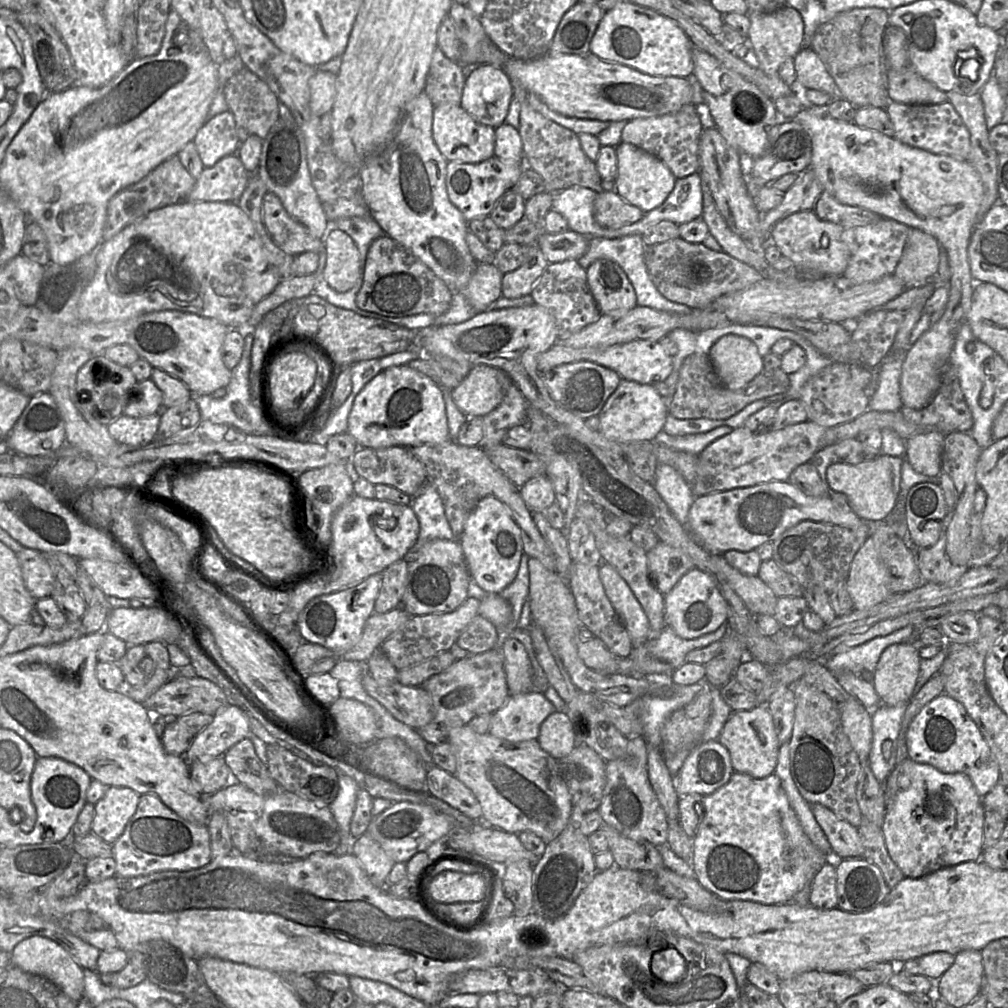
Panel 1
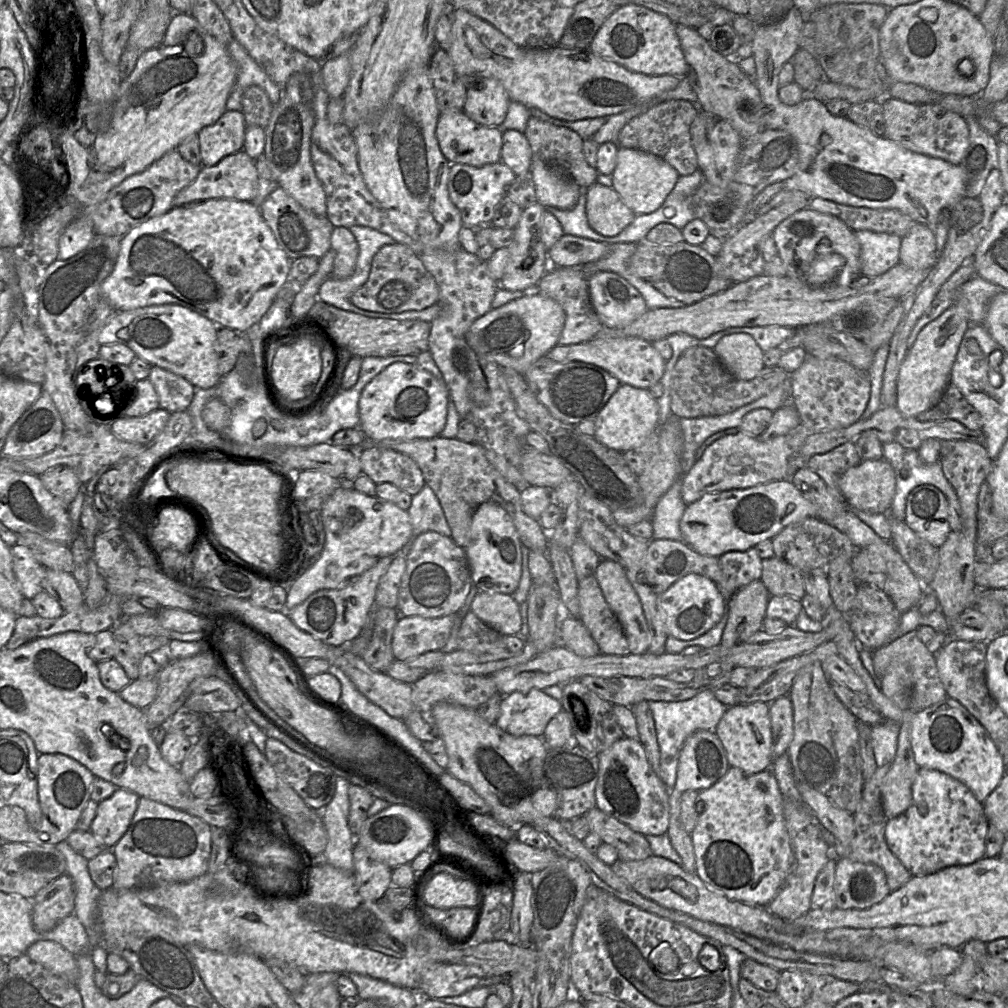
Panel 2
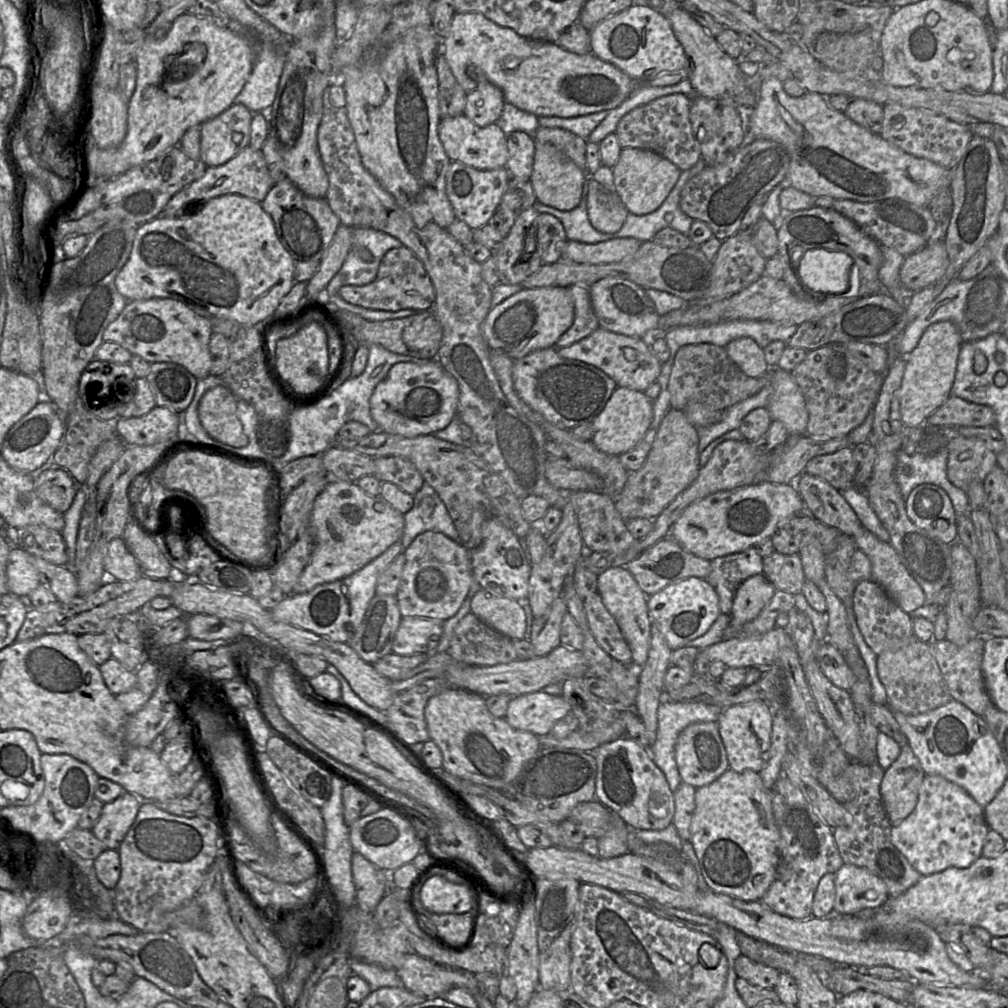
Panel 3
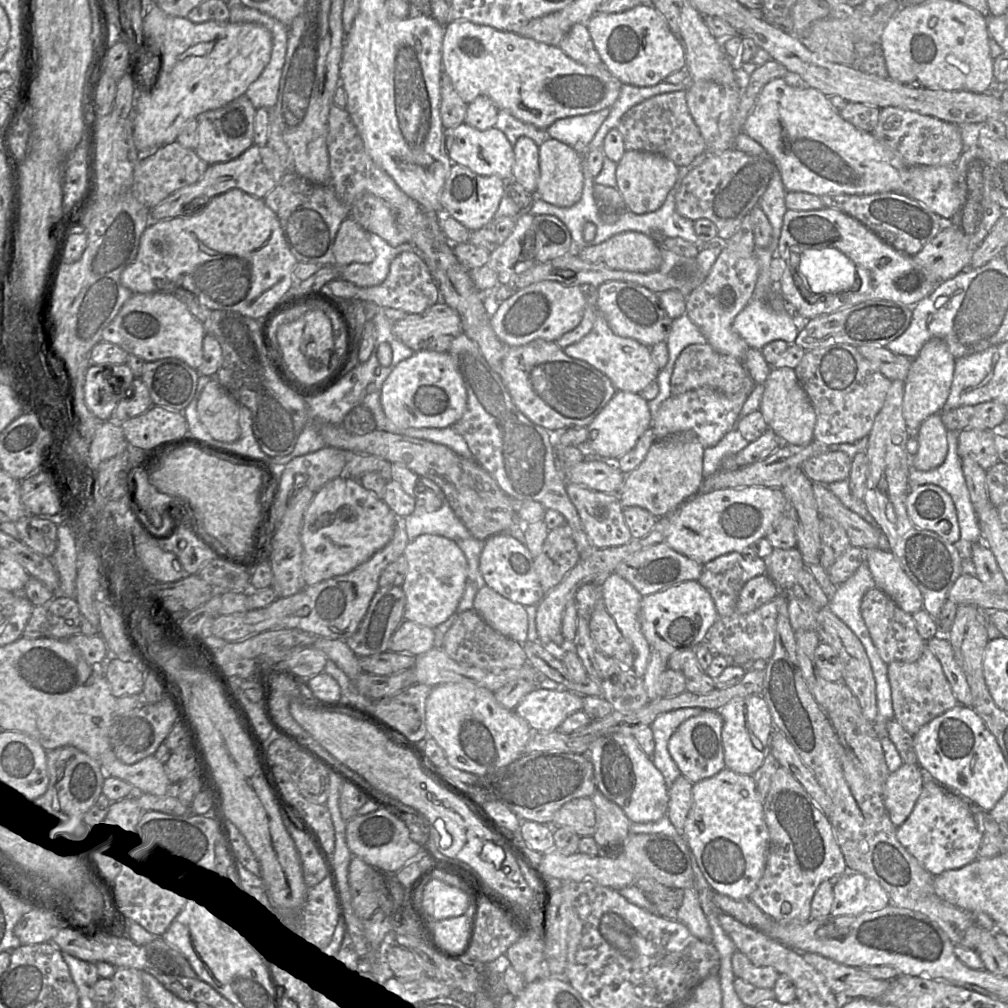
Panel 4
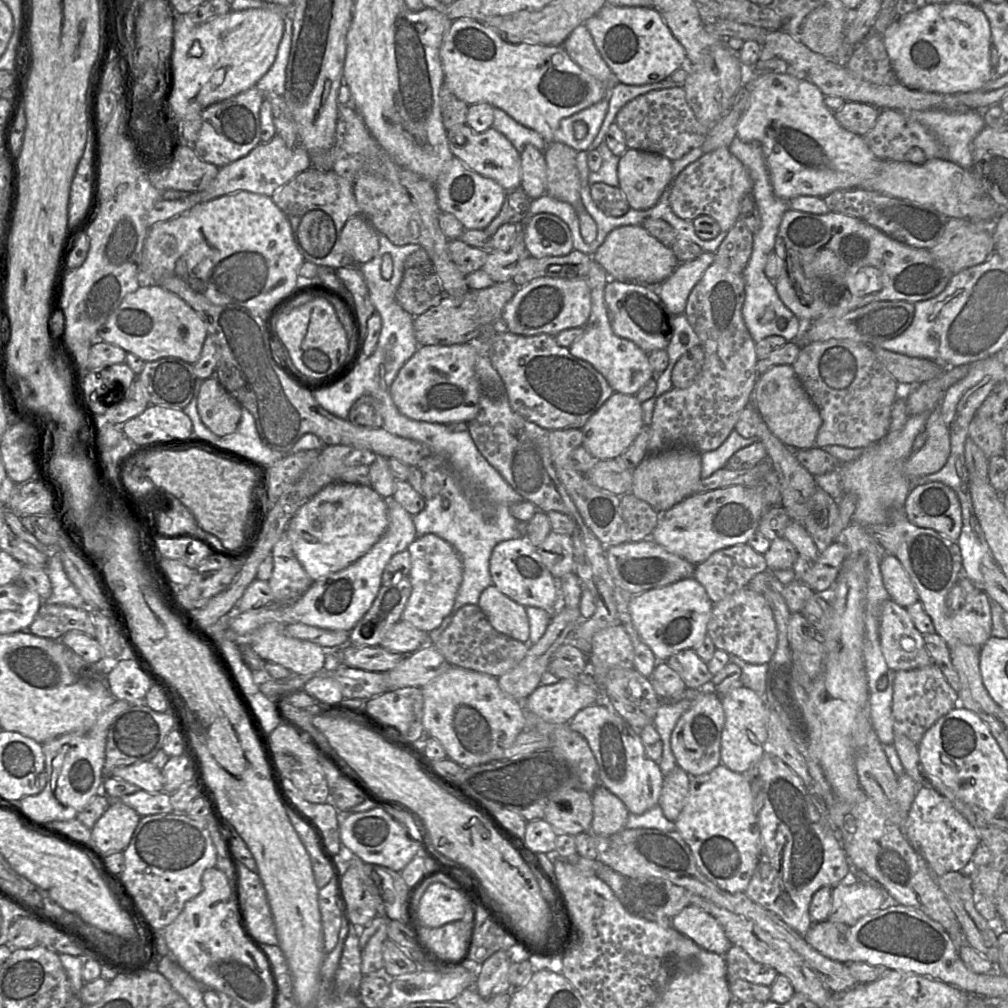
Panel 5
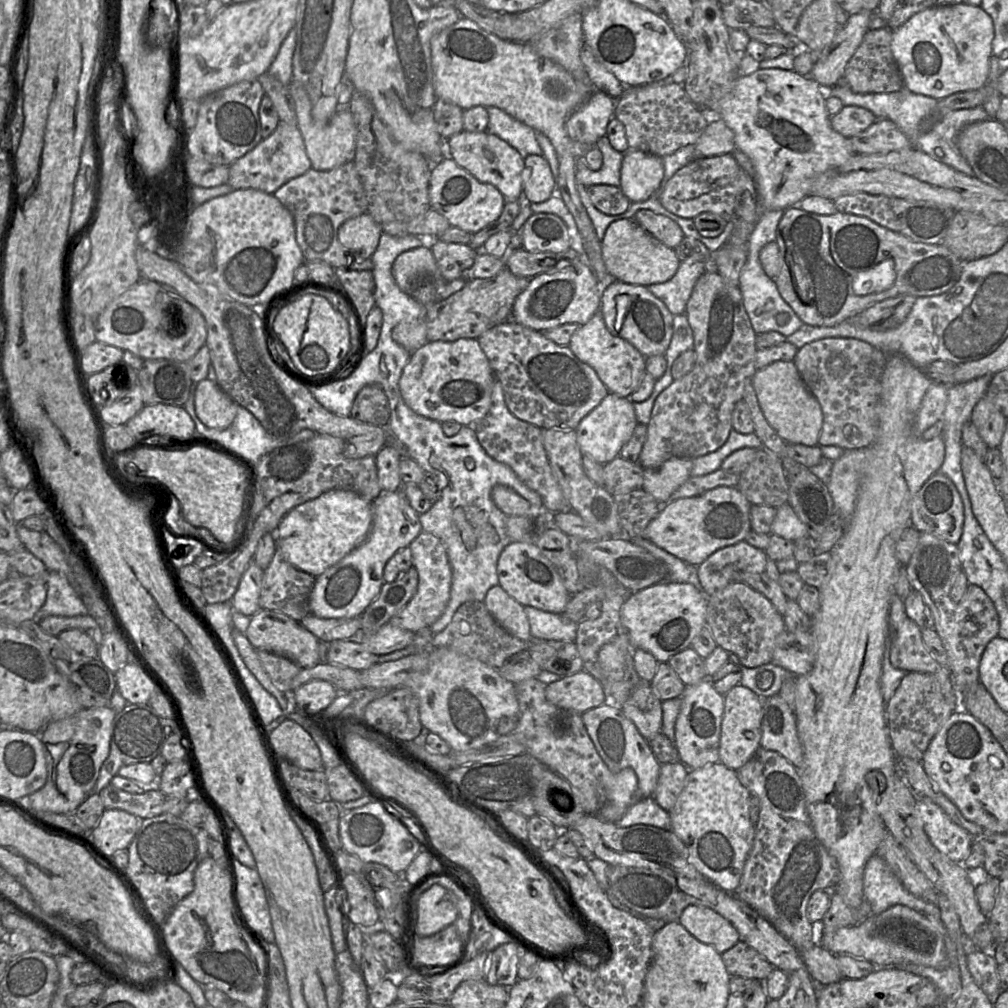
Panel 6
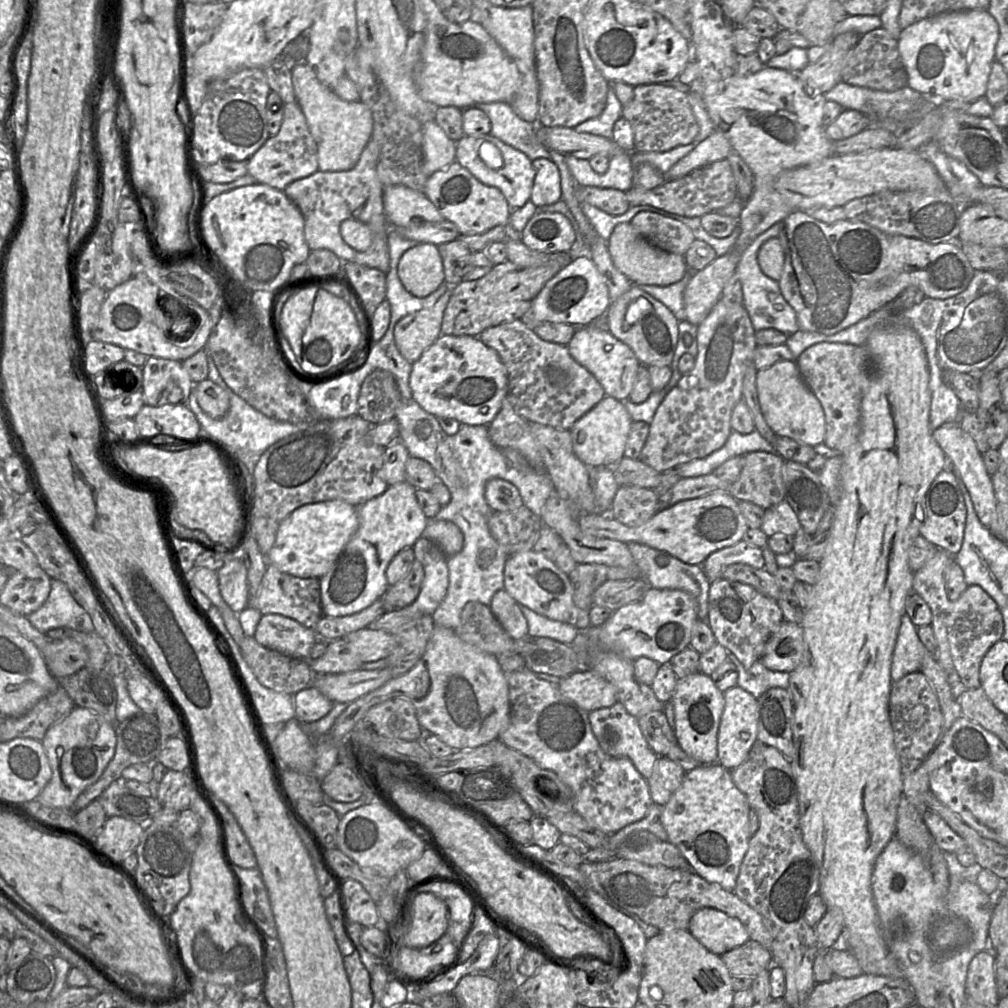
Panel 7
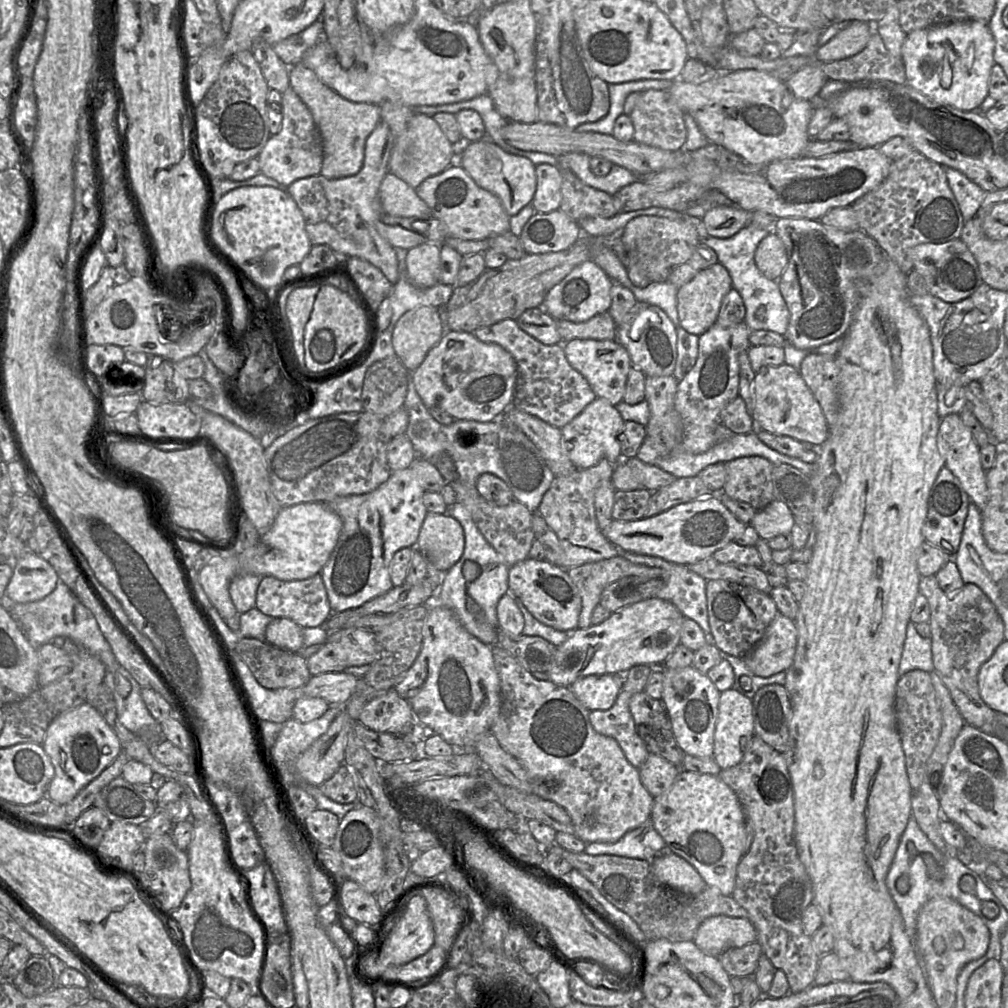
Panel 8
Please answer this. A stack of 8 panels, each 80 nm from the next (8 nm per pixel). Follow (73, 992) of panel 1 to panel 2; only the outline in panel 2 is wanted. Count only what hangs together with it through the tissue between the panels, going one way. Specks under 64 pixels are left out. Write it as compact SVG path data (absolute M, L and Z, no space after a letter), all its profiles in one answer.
M40 940L33 943L25 954L34 962L41 964L51 972L67 978L76 984L79 970L75 956L68 952L62 945L49 940Z

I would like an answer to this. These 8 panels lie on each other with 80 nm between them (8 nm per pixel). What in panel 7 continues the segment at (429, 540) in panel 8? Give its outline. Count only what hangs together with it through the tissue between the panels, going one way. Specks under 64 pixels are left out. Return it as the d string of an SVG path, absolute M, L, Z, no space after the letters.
M429 519L422 536L435 542L446 556L453 556L463 548L463 533L451 521Z

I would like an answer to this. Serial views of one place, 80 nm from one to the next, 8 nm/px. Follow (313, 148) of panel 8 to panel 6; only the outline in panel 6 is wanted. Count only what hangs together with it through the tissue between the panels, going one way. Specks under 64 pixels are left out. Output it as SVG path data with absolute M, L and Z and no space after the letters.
M280 121L275 131L262 139L252 150L229 165L227 183L235 189L256 189L273 194L292 178L303 175L311 168L303 136L296 125Z

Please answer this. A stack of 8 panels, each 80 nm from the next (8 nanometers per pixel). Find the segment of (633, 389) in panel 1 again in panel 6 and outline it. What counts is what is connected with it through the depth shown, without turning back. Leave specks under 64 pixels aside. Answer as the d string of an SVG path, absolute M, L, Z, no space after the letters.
M614 393L607 396L589 412L576 427L577 443L582 455L589 456L602 465L619 456L621 449L631 438L638 424L634 411L634 403Z

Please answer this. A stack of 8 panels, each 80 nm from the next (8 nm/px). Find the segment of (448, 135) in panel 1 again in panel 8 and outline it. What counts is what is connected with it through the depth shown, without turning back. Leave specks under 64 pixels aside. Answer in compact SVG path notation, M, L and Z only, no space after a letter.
M485 137L458 146L457 162L476 184L495 195L511 217L532 203L537 186L536 166L526 157L504 151L499 145Z

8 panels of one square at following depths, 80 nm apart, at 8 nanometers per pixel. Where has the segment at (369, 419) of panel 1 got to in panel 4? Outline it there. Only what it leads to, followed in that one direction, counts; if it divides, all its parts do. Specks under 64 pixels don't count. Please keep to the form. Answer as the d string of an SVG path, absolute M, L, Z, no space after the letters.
M419 351L401 361L383 383L381 405L400 428L447 428L460 421L467 393L456 363L448 352Z

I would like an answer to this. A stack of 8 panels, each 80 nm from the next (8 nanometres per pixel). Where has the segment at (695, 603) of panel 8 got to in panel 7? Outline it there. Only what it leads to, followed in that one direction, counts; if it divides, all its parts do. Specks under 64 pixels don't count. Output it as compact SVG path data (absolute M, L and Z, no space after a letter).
M637 542L627 545L640 572L640 579L644 579L652 588L677 589L689 593L696 601L698 619L707 622L710 582L702 566L684 563L668 553Z

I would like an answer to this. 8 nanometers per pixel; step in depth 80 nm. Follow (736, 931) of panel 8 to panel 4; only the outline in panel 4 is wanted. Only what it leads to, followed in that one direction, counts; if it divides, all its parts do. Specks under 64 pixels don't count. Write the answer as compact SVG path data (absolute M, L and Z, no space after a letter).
M693 886L683 889L683 901L677 910L676 919L685 924L697 938L704 942L712 942L712 931L708 919Z

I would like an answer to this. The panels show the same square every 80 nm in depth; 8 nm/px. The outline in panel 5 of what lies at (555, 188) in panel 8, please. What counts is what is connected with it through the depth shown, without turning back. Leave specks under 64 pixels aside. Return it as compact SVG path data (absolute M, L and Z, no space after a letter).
M527 145L520 153L521 187L531 200L546 194L547 164L544 152Z

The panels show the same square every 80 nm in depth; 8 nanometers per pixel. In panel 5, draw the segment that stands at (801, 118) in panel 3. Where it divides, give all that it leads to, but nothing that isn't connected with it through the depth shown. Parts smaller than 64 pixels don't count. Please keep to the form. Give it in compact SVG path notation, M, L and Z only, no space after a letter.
M787 73L757 74L744 85L750 92L750 104L739 120L736 137L744 142L761 146L769 170L770 180L777 197L786 200L797 196L825 197L839 189L853 189L870 177L881 162L865 143L862 136L844 129L824 102L825 95L810 80L797 79Z

